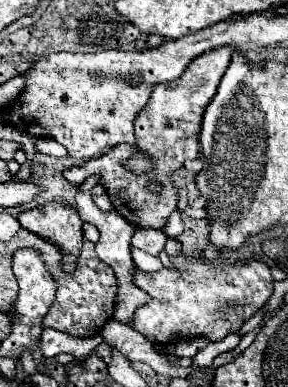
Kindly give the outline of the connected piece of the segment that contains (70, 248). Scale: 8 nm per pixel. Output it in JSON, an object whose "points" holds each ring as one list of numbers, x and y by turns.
{"points":[[47,201,43,207,35,207,19,213,21,227,37,233,49,241,55,241,67,255,63,269,73,269,83,243,83,221,77,209,69,203]]}

